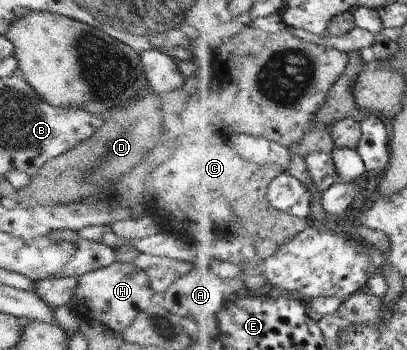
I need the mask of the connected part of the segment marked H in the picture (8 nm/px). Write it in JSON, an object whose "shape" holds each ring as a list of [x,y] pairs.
{"shape":[[[114,261],[109,266],[86,272],[77,280],[79,284],[65,306],[73,310],[81,320],[97,320],[113,334],[121,334],[133,324],[139,312],[153,305],[151,297],[155,292],[150,285],[150,276],[141,268],[137,268],[134,262]]]}

